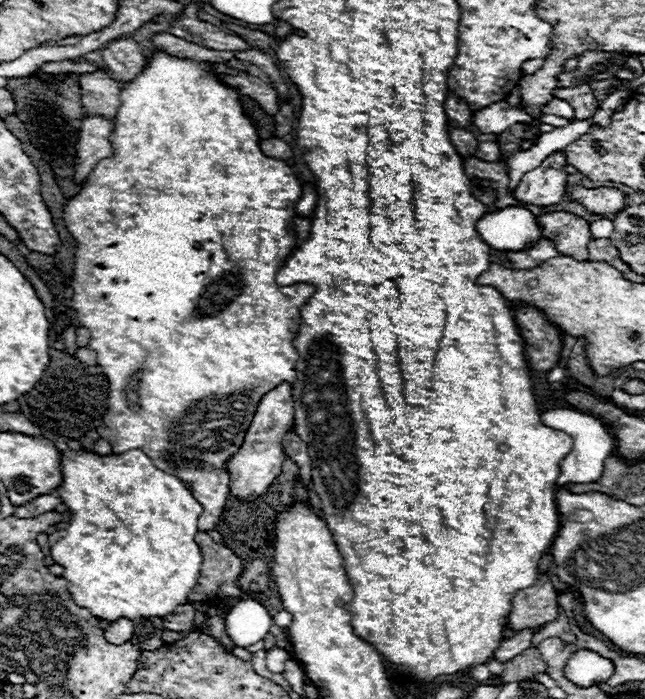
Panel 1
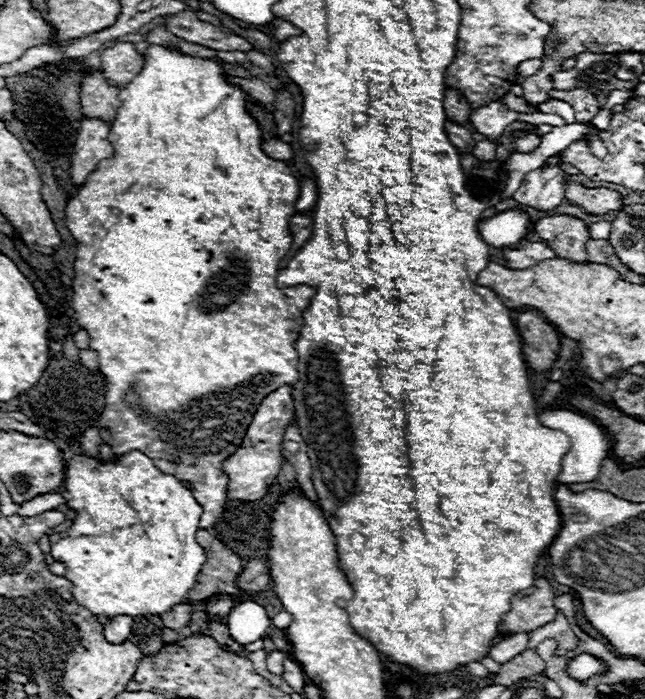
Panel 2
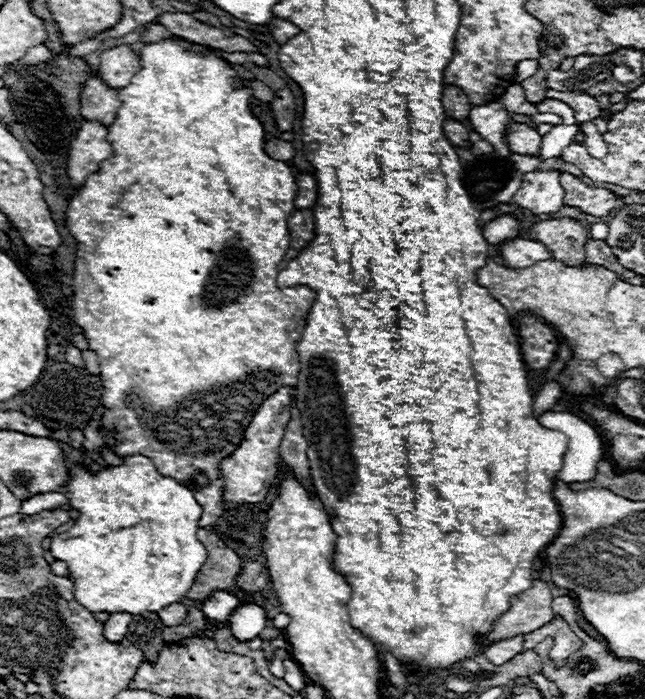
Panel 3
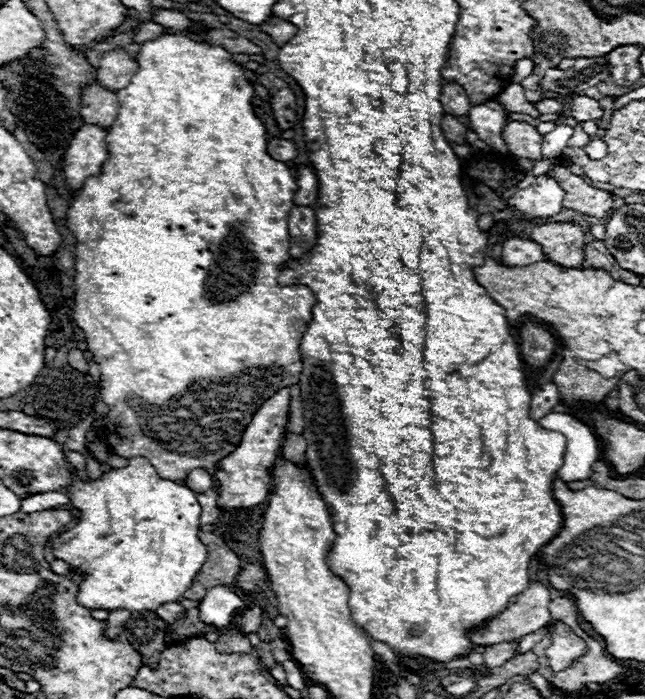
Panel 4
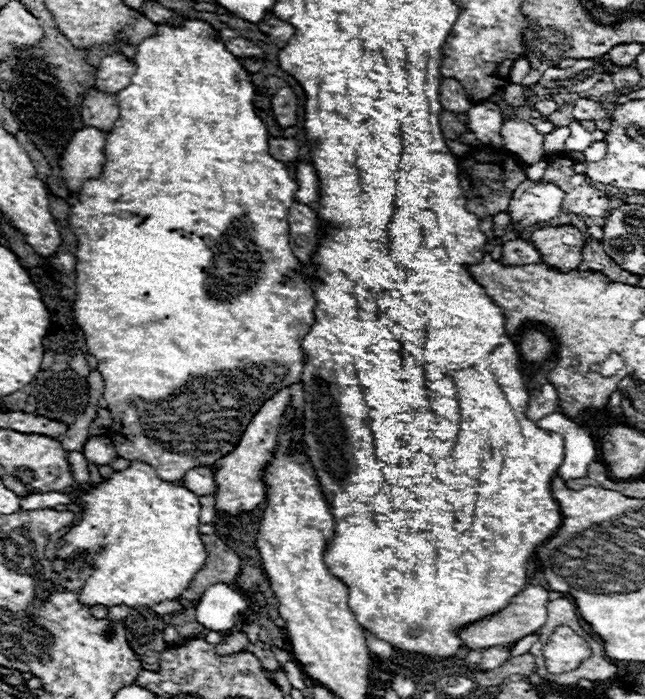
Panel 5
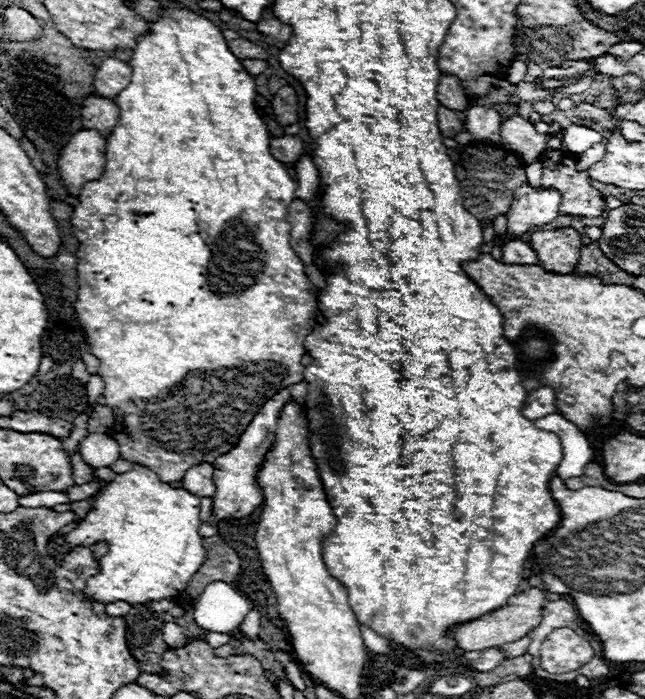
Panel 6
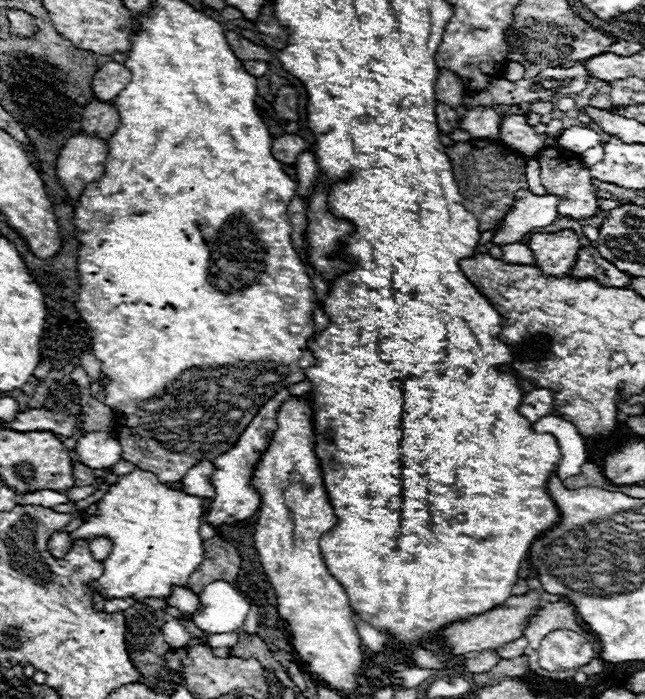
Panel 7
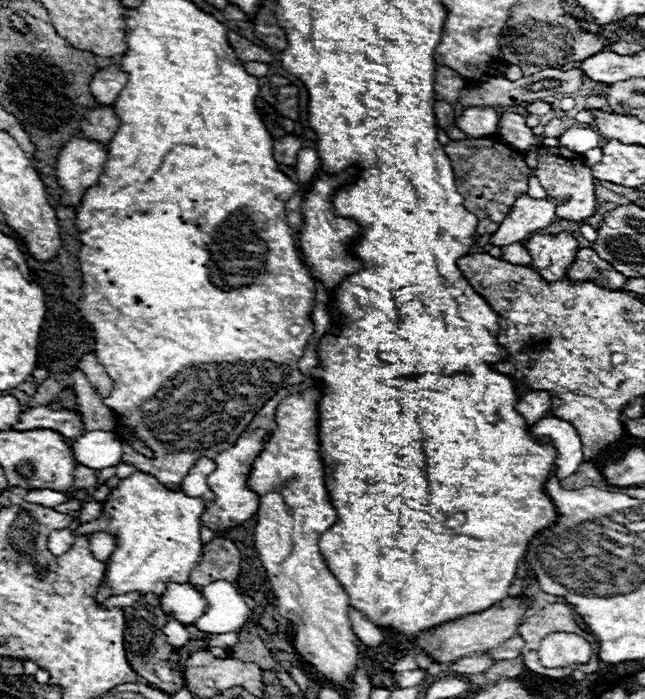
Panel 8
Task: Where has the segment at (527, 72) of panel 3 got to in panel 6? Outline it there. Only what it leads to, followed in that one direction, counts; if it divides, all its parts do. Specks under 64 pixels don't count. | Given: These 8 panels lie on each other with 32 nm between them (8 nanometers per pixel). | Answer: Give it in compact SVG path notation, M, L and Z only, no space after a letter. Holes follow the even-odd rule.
M514 60L512 68L508 70L508 78L506 78L506 80L508 80L508 82L512 82L512 84L518 84L518 82L522 82L522 80L524 80L526 72L528 72L526 62L522 62L522 60Z

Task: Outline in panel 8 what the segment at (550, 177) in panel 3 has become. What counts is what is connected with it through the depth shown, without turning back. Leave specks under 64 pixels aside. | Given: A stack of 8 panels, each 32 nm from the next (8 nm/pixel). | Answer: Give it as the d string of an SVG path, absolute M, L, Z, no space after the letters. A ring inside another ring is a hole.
M520 194L500 228L492 234L490 244L508 246L514 242L522 242L534 230L550 226L554 218L556 202L552 198L530 198L528 194Z

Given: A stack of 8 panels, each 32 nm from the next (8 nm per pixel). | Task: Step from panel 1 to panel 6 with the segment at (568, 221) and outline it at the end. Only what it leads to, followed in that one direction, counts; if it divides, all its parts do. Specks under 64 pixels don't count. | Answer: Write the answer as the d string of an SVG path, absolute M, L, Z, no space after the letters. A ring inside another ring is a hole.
M574 228L538 230L532 234L530 244L538 254L538 262L546 270L568 274L580 262L582 236Z

